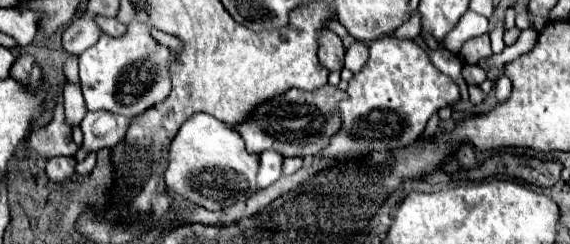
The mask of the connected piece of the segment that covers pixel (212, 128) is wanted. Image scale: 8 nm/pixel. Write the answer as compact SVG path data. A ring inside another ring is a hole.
M197 113L171 141L165 181L171 193L183 195L209 211L221 211L237 201L249 199L257 191L257 163L259 155L245 151L245 143L233 127L211 115Z

